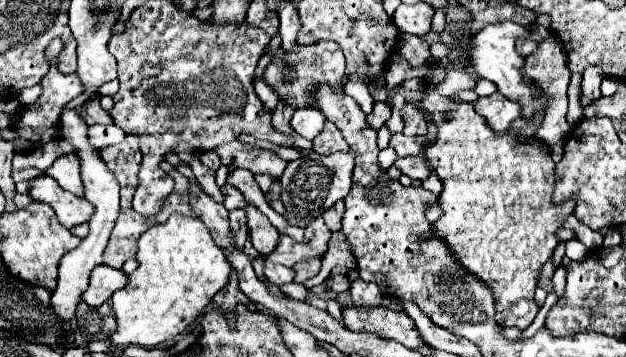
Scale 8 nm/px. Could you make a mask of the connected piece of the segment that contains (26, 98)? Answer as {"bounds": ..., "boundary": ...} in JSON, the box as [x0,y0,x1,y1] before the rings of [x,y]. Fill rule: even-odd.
{"bounds":[17,84,42,105],"boundary":[[[36,84],[33,87],[25,88],[20,91],[17,99],[22,105],[29,105],[34,103],[42,94],[41,84]]]}

